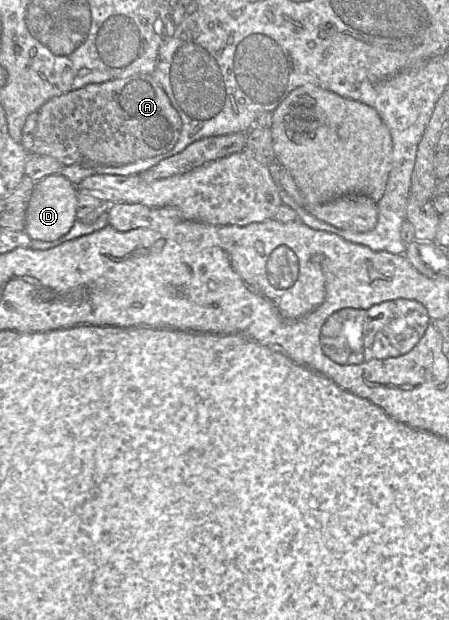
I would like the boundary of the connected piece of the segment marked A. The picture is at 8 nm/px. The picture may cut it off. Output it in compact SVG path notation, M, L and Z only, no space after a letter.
M146 74L86 85L49 99L37 112L37 128L29 153L51 156L63 165L97 162L106 166L121 166L152 158L173 149L182 127L182 120L164 89Z

